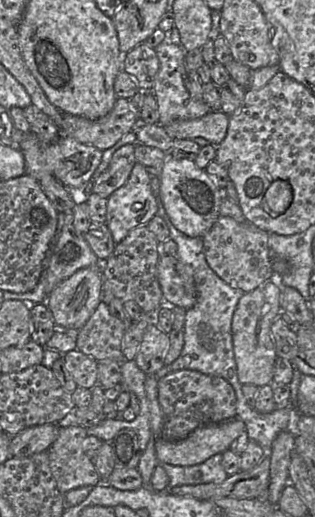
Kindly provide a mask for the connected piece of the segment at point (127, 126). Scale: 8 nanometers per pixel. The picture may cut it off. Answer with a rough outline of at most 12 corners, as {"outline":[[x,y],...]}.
{"outline":[[117,98],[96,120],[63,113],[62,136],[104,151],[132,131],[139,110]]}

